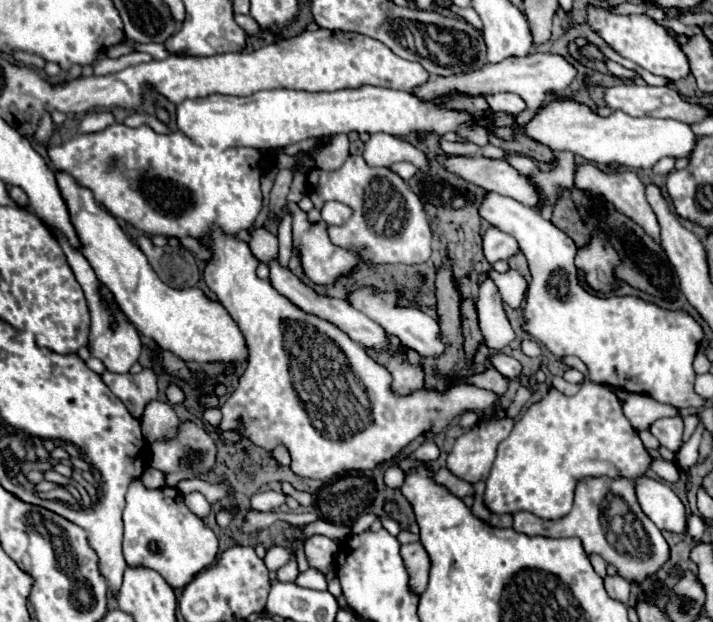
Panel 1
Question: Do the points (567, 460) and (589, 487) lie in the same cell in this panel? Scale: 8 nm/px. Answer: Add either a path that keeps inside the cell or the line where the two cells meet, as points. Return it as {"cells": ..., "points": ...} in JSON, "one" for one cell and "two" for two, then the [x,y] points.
{"cells":"two","points":[[514,515],[516,512],[526,511],[544,520],[562,519],[572,509],[577,483],[585,477],[623,476],[633,483]]}

